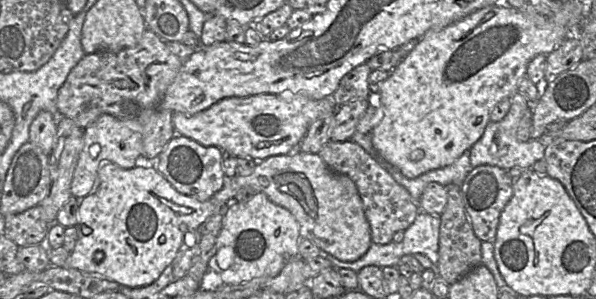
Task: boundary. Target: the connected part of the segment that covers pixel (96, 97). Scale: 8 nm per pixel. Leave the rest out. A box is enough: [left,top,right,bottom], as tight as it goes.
[58,29,183,162]

